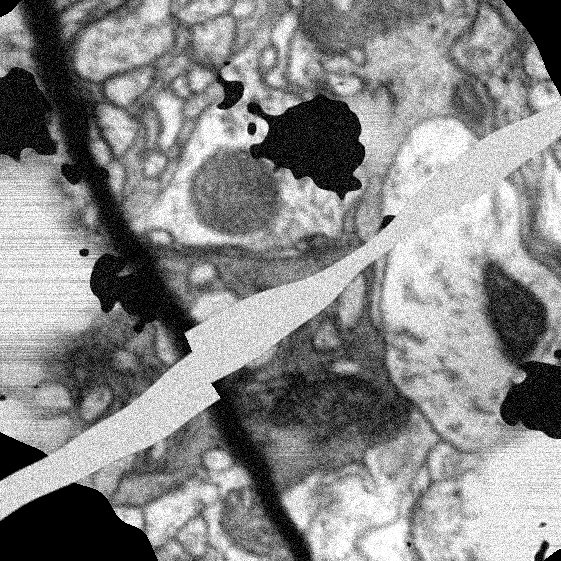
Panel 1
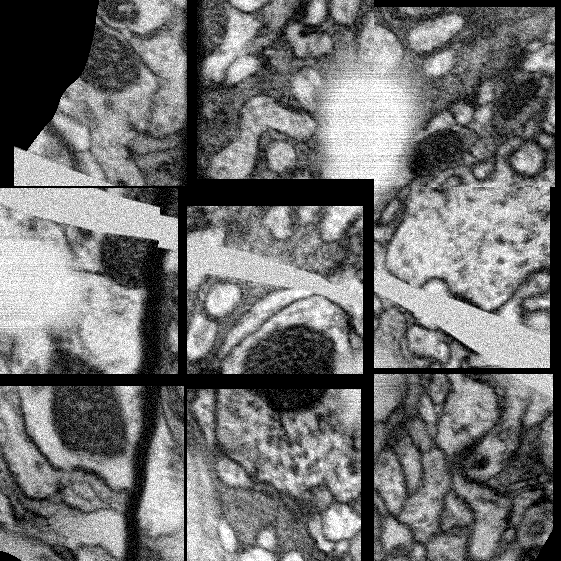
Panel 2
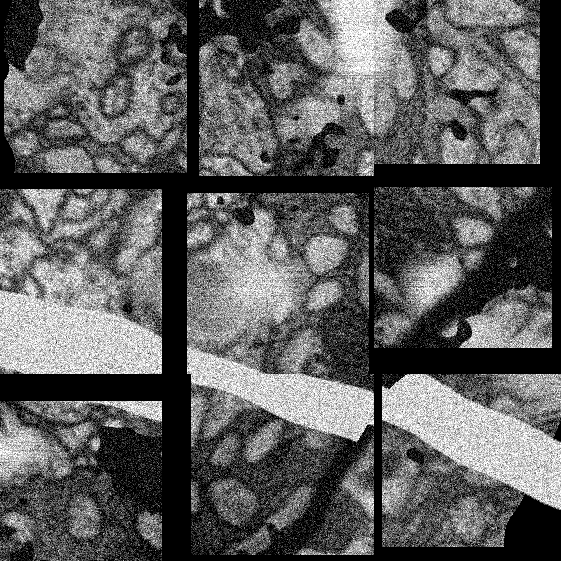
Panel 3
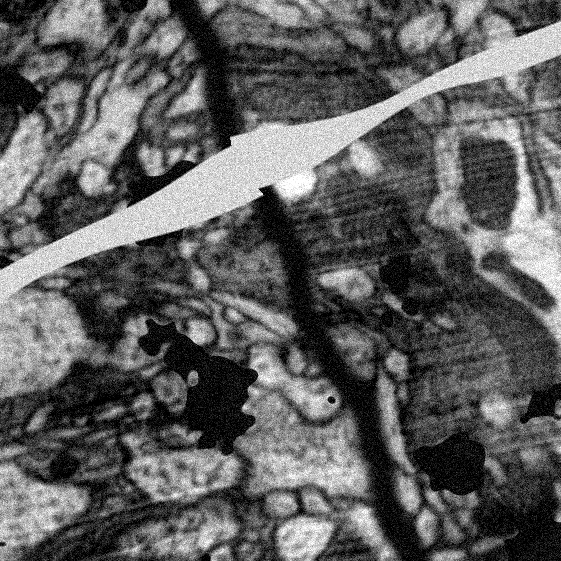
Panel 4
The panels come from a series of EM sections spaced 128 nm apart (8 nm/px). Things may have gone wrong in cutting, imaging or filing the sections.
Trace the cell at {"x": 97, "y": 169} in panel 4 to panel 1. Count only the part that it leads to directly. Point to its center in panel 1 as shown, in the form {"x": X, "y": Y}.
{"x": 192, "y": 536}

